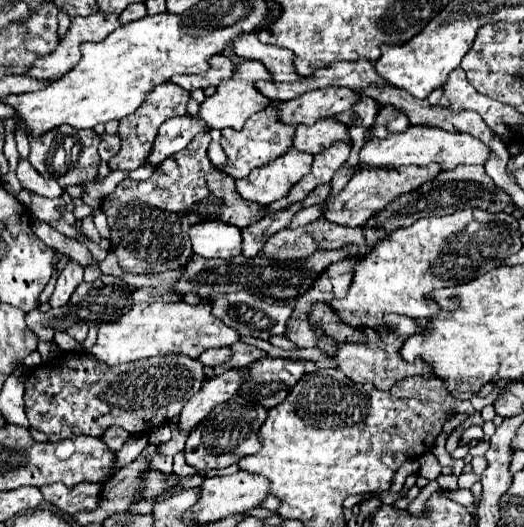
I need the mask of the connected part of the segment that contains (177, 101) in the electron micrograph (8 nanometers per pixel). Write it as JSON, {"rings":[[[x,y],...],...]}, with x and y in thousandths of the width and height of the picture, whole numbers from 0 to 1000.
{"rings":[[[311,157],[307,165],[296,165],[284,184],[277,188],[277,195],[254,214],[254,218],[242,218],[239,226],[227,230],[227,260],[231,260],[231,287],[223,298],[216,298],[208,306],[208,321],[219,324],[219,321],[239,321],[239,324],[254,324],[261,317],[269,317],[281,298],[284,298],[284,287],[292,279],[292,264],[300,260],[300,249],[303,241],[326,226],[326,222],[338,222],[338,218],[353,218],[357,214],[357,195],[365,188],[365,176],[338,165],[334,157]]]}

